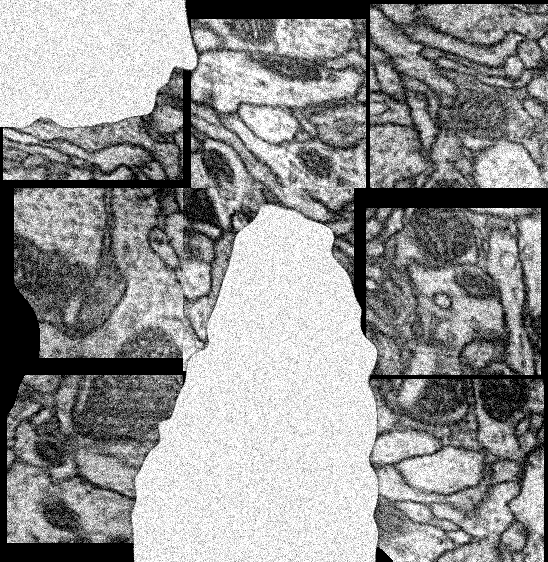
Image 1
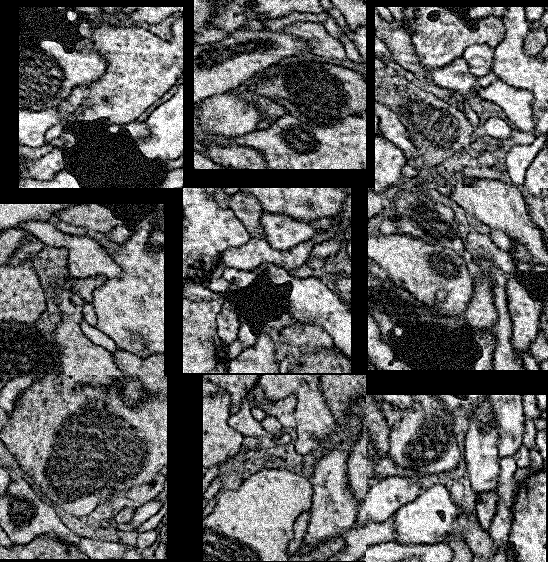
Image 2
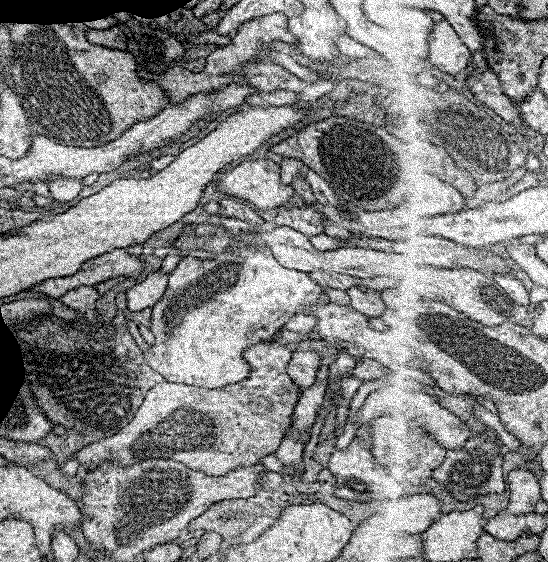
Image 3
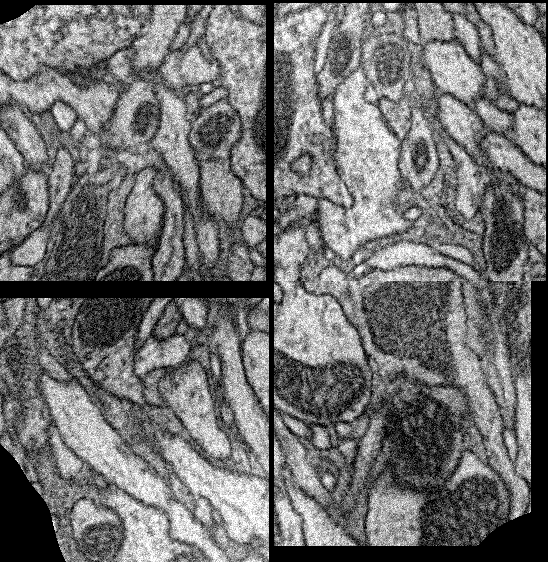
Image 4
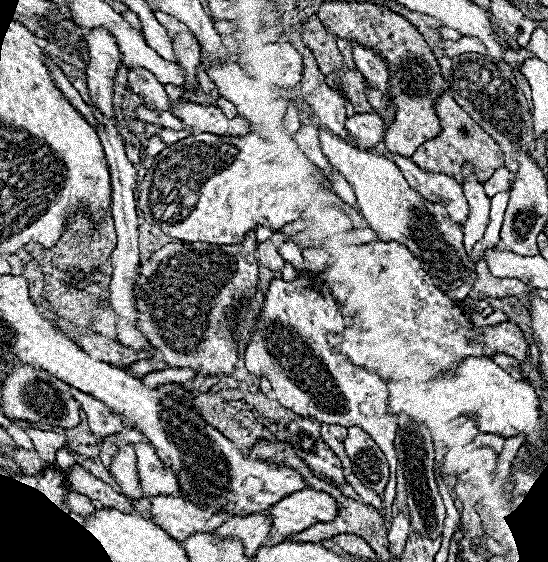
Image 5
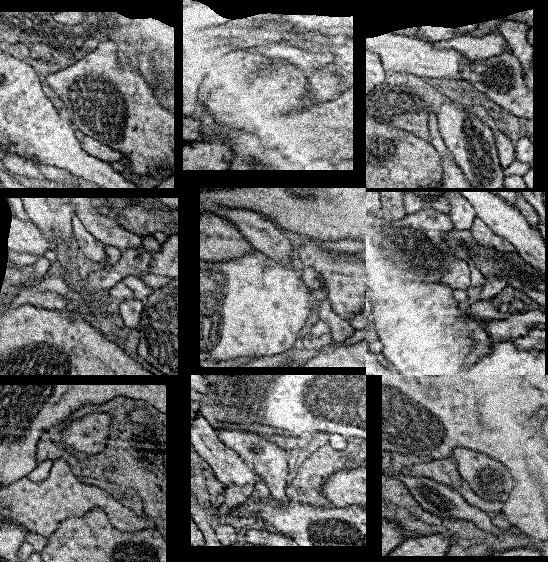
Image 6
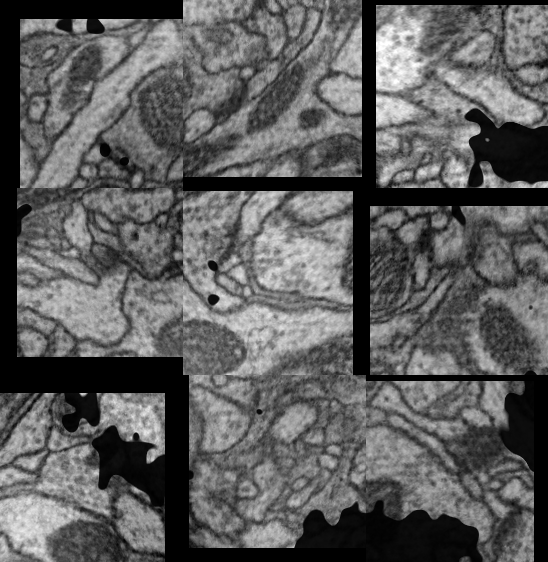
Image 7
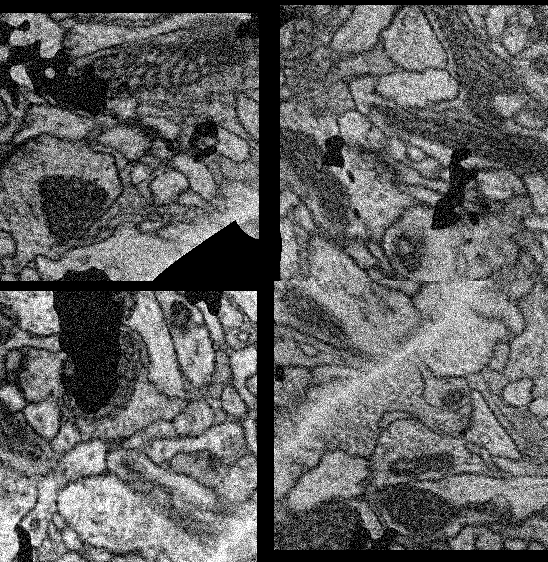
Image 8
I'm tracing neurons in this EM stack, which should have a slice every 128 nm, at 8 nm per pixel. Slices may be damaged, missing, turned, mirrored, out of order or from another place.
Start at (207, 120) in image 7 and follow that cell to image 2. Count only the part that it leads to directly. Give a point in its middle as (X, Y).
(242, 157)

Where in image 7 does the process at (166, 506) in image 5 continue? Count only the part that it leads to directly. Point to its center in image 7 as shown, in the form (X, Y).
(263, 541)

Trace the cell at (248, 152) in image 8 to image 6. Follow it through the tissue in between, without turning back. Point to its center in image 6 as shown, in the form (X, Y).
(229, 468)

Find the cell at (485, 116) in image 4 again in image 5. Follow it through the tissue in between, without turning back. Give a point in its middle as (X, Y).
(253, 529)

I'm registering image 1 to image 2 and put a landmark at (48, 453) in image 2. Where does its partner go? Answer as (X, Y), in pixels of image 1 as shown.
(86, 408)

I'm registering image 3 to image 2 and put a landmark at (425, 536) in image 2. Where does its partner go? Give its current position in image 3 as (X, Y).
(469, 550)

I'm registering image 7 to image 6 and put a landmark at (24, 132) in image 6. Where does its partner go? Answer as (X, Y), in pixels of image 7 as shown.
(544, 44)

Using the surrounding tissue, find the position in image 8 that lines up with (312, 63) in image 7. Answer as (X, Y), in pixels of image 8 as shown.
(479, 64)

